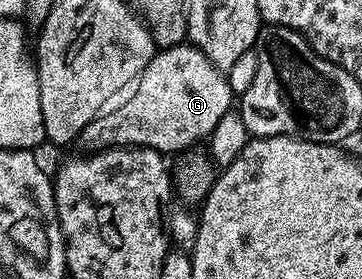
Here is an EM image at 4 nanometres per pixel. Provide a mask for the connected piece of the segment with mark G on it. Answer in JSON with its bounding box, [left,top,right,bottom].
[77,44,233,156]

